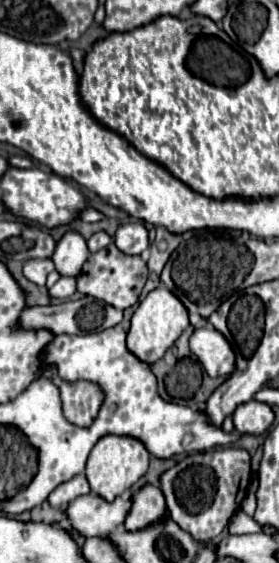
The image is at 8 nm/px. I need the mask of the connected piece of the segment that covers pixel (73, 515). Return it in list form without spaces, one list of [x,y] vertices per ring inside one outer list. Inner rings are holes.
[[[88,493],[64,509],[72,529],[82,537],[106,537],[116,527],[124,523],[124,517],[130,509],[130,497],[128,493],[122,497],[116,497],[114,503],[104,501],[102,497]]]

